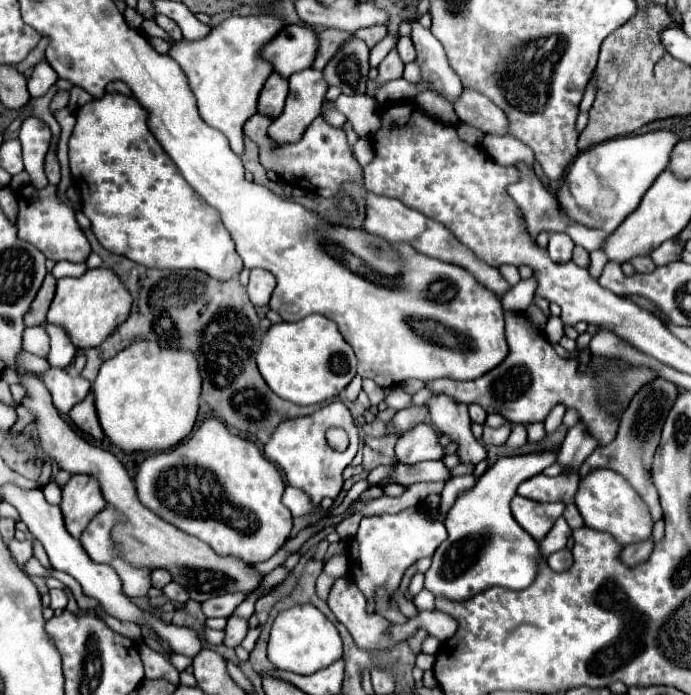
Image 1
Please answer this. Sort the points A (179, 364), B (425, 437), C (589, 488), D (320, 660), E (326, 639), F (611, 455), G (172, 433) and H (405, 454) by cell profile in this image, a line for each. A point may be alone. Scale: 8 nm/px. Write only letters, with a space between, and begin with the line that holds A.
A G
B H
C
D E
F

